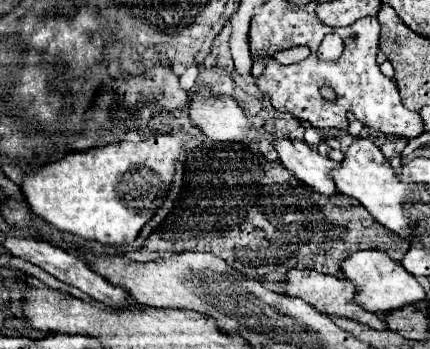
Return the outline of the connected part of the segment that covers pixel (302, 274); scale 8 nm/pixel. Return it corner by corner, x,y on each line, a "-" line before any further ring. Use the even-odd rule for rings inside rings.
290,269
286,279
284,279
284,295
292,295
292,297
300,297
304,299
308,305
312,305
318,313
324,313
324,315
334,315
334,317
346,317
346,319
354,319
362,325
368,325
372,329
386,329
384,321
362,309
360,305
354,303
354,285
352,281
348,279
340,279
340,277
334,277
334,275
324,275
324,273
316,273
312,269

